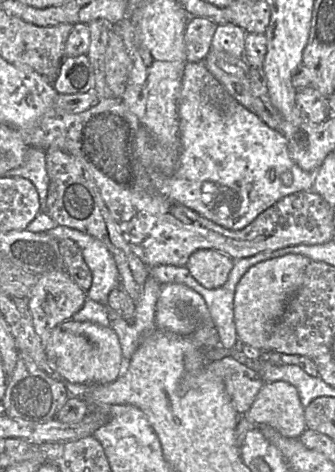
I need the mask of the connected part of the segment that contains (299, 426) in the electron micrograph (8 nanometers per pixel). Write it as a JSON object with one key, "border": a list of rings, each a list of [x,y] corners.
{"border":[[[277,381],[265,383],[258,392],[250,409],[241,414],[240,419],[246,418],[255,425],[269,425],[288,438],[299,438],[306,430],[303,405],[297,389],[288,382]]]}

